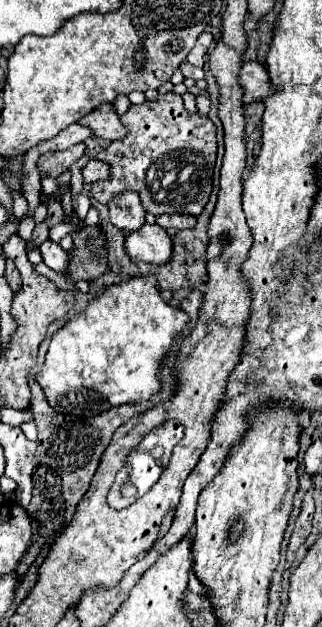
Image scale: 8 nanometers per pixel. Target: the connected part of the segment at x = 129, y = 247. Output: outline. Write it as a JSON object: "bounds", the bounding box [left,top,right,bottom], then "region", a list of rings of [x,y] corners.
{"bounds":[124,223,172,265],"region":[[[144,223],[126,237],[124,249],[132,261],[164,265],[172,257],[172,239],[160,225]]]}

